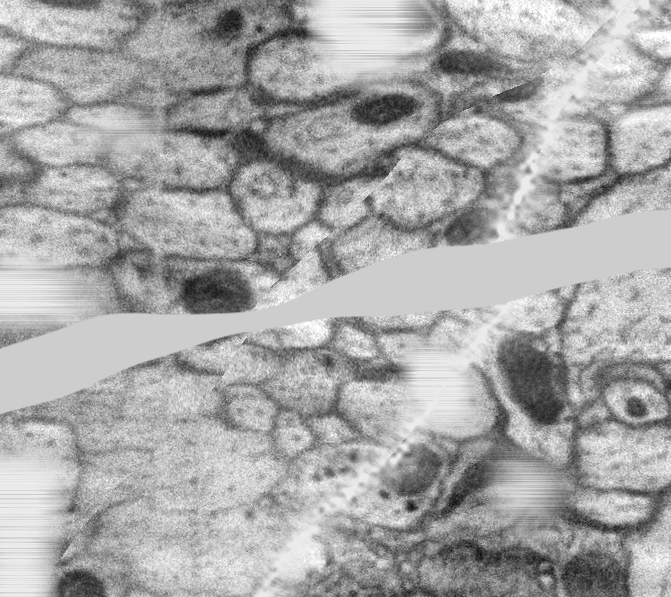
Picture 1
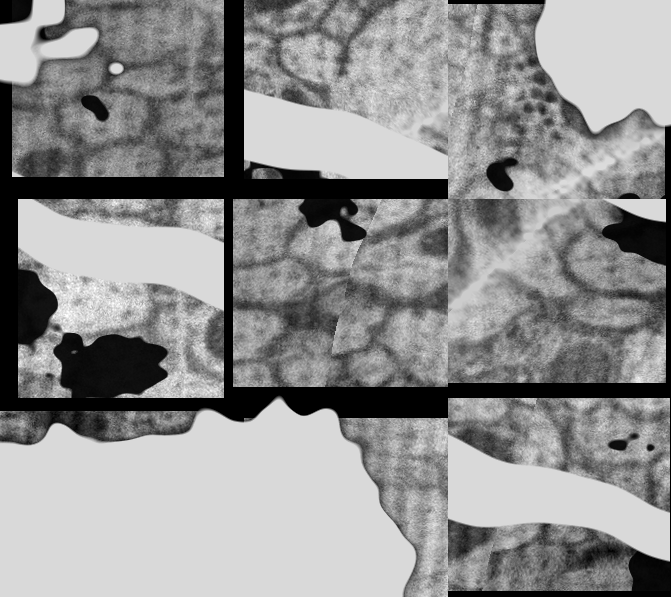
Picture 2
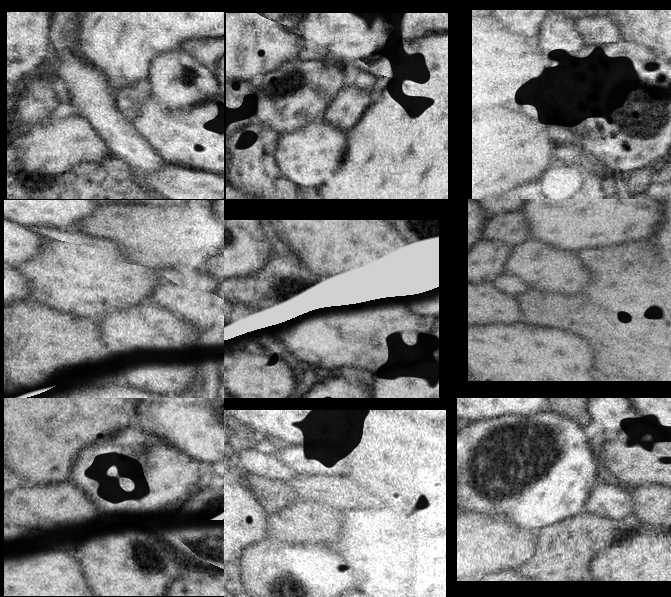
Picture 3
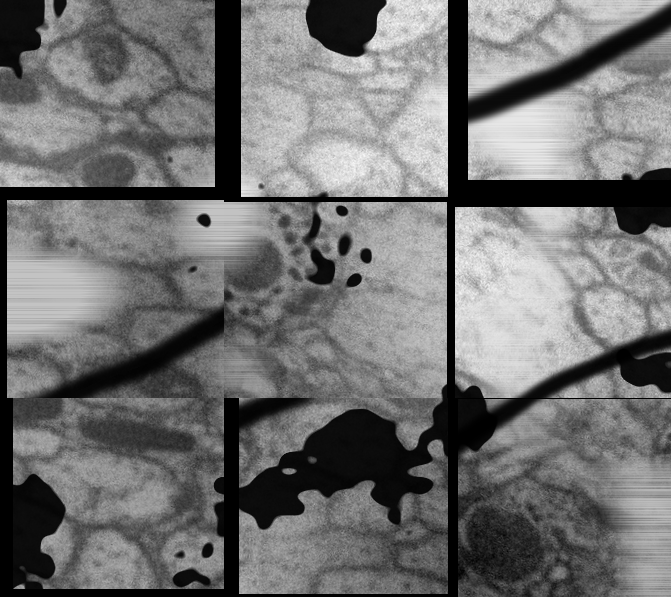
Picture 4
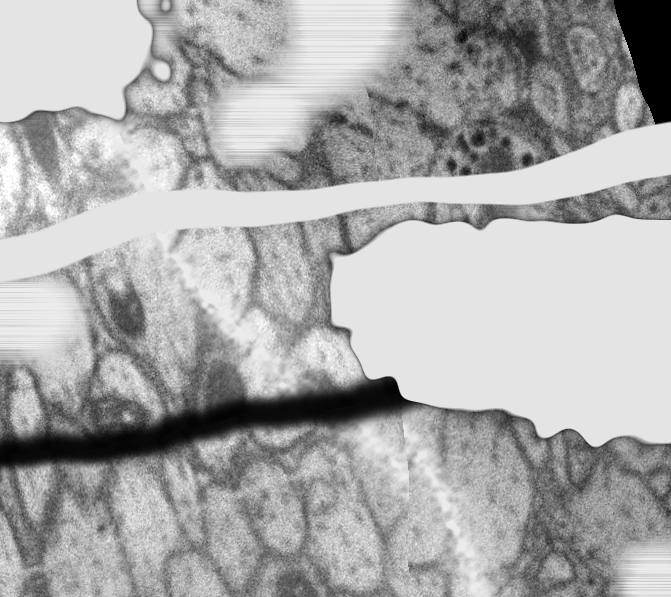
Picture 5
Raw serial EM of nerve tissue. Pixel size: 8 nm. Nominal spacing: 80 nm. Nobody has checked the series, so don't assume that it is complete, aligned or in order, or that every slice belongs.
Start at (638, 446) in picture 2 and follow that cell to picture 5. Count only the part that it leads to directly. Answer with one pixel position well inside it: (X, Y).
(286, 278)

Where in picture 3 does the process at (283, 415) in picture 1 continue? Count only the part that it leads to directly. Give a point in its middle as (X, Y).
(558, 36)

